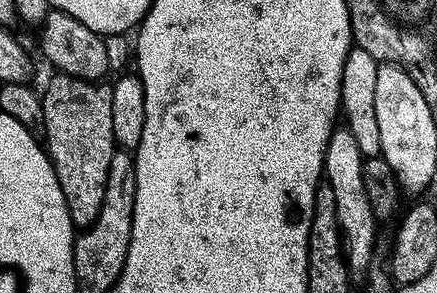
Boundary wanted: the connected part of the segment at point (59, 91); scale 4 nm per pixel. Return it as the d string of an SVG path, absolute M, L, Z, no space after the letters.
M60 74L54 77L42 95L45 148L69 205L70 219L77 230L88 230L95 226L104 208L109 169L117 153L113 136L113 88L105 82L83 81Z

